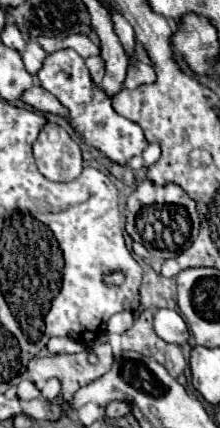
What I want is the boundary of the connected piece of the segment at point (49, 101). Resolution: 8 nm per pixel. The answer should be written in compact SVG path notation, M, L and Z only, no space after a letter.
M33 86L31 90L27 90L21 96L21 100L27 102L27 104L31 104L39 112L53 114L53 116L59 116L59 118L69 120L69 110L65 110L65 106L61 106L61 102L53 94L49 94L47 90L43 90L41 86Z

